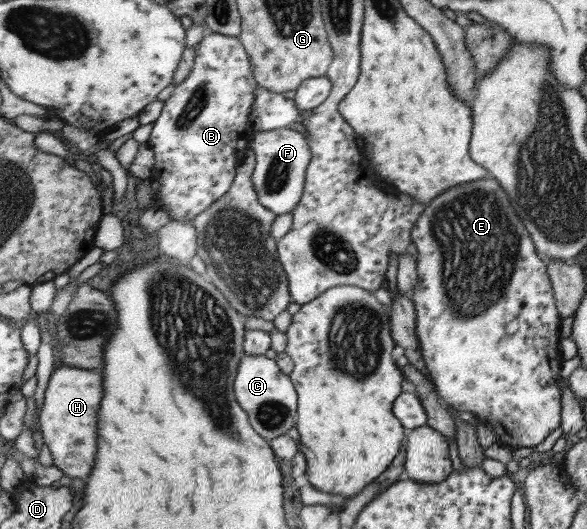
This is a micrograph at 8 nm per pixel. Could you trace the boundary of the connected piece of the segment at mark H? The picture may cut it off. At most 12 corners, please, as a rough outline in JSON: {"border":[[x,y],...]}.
{"border":[[58,366],[38,412],[53,465],[88,476],[104,376]]}

